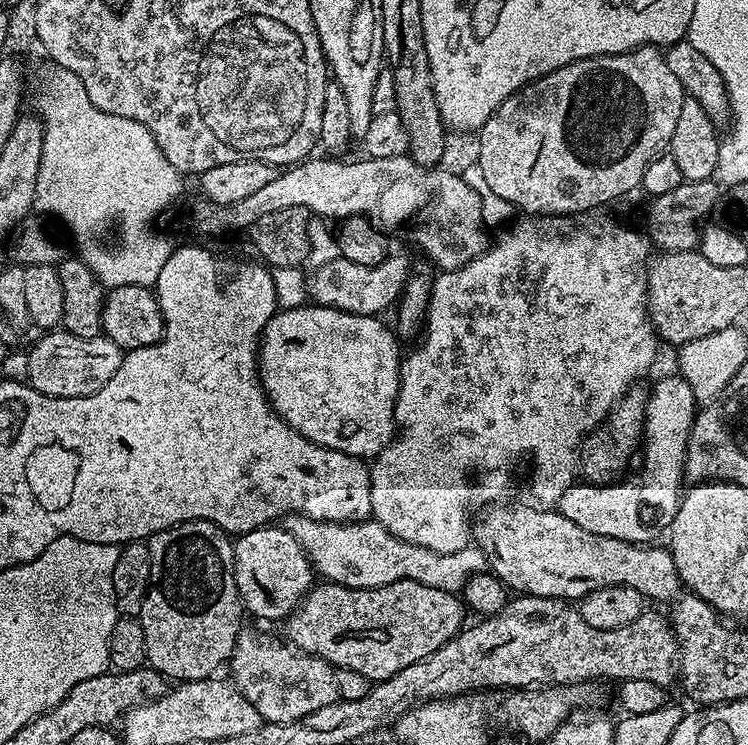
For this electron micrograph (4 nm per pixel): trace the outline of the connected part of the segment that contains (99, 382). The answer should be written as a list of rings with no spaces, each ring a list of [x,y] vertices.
[[[52,330],[28,352],[27,383],[34,390],[54,398],[82,398],[102,390],[114,370],[118,370],[122,350],[107,336],[101,334],[94,338],[78,338],[63,330]]]

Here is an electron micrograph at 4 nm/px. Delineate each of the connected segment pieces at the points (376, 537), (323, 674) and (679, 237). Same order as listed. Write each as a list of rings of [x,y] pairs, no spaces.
[[[293,514],[283,517],[282,526],[298,538],[298,546],[308,555],[317,577],[333,584],[345,584],[348,588],[381,588],[390,586],[390,582],[413,580],[422,582],[422,586],[434,586],[434,590],[460,594],[472,576],[488,568],[481,548],[469,546],[454,554],[438,554],[426,550],[426,546],[414,546],[402,542],[402,538],[394,538],[394,534],[374,518],[335,524]]]
[[[245,627],[238,634],[231,668],[231,683],[243,694],[246,702],[258,710],[261,721],[269,724],[301,720],[314,714],[314,710],[322,710],[322,706],[335,704],[338,699],[336,669],[332,665],[287,643],[279,644],[266,633],[255,632],[252,628]]]
[[[715,179],[685,180],[670,190],[670,194],[651,197],[648,209],[644,212],[644,228],[649,241],[660,247],[661,253],[695,252],[700,246],[700,232],[709,223],[712,211],[717,211],[722,200],[722,188]]]

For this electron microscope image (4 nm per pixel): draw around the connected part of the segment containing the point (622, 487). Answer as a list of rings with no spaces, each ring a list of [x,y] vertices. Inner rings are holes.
[[[673,374],[668,380],[668,412],[672,415],[672,456],[646,457],[640,464],[640,473],[636,476],[637,484],[628,479],[607,486],[577,482],[566,490],[566,494],[562,494],[558,510],[563,516],[570,518],[570,522],[578,522],[582,530],[590,530],[590,534],[645,546],[659,541],[656,539],[671,529],[682,499],[682,489],[686,484],[684,455],[697,411],[694,390],[681,375]]]

